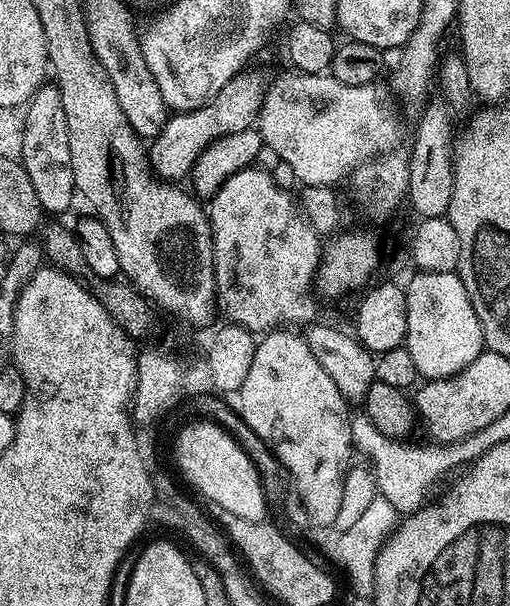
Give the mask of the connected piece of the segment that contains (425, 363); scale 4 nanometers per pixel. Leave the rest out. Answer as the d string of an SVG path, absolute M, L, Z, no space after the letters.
M457 271L453 272L418 272L410 281L405 281L406 309L408 310L408 330L404 347L412 354L412 362L416 362L419 377L426 380L443 380L463 372L484 351L480 318L476 318L476 310L472 310L472 302L468 298L468 290L464 290L464 282L460 282Z

